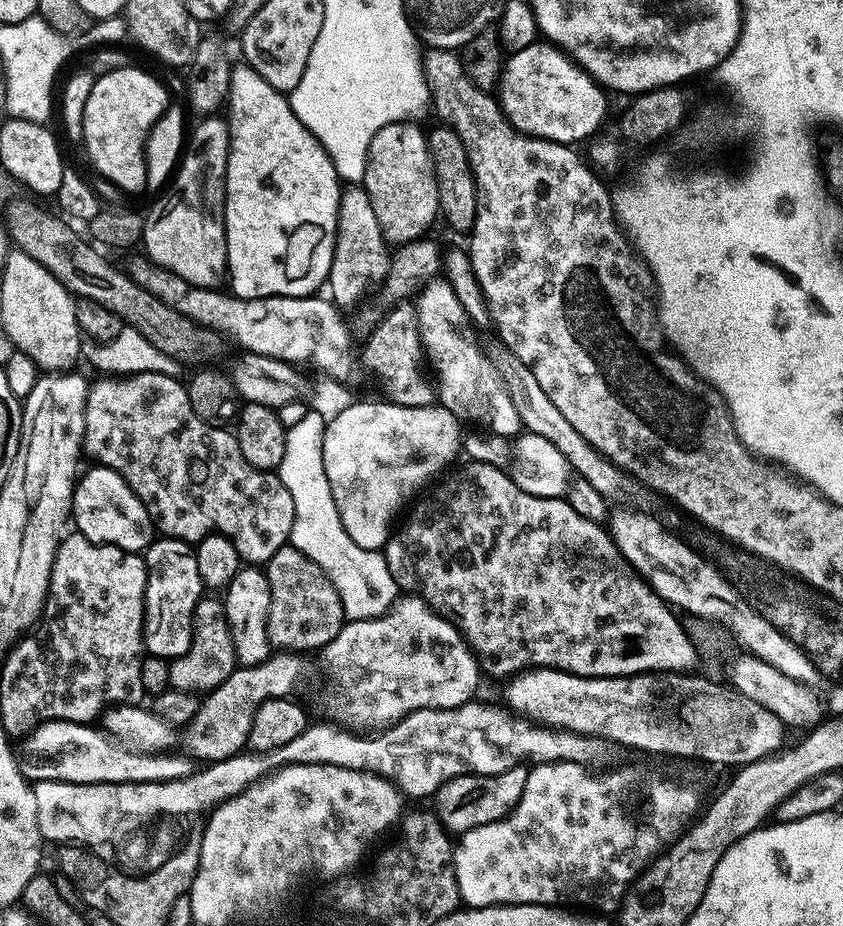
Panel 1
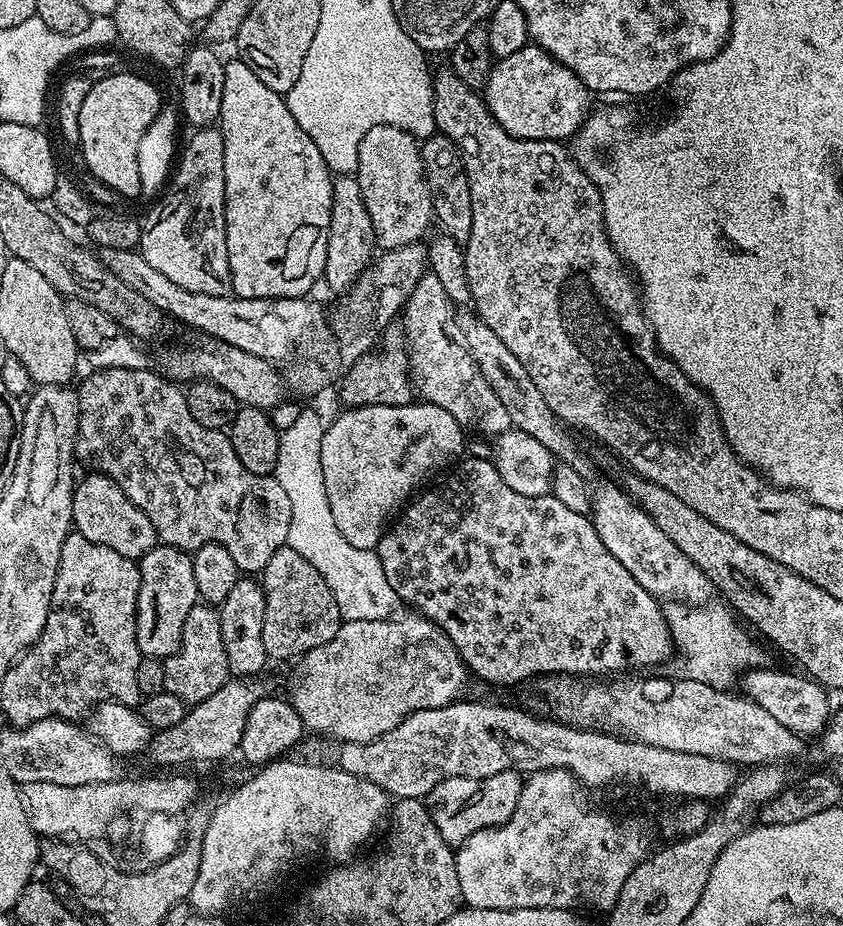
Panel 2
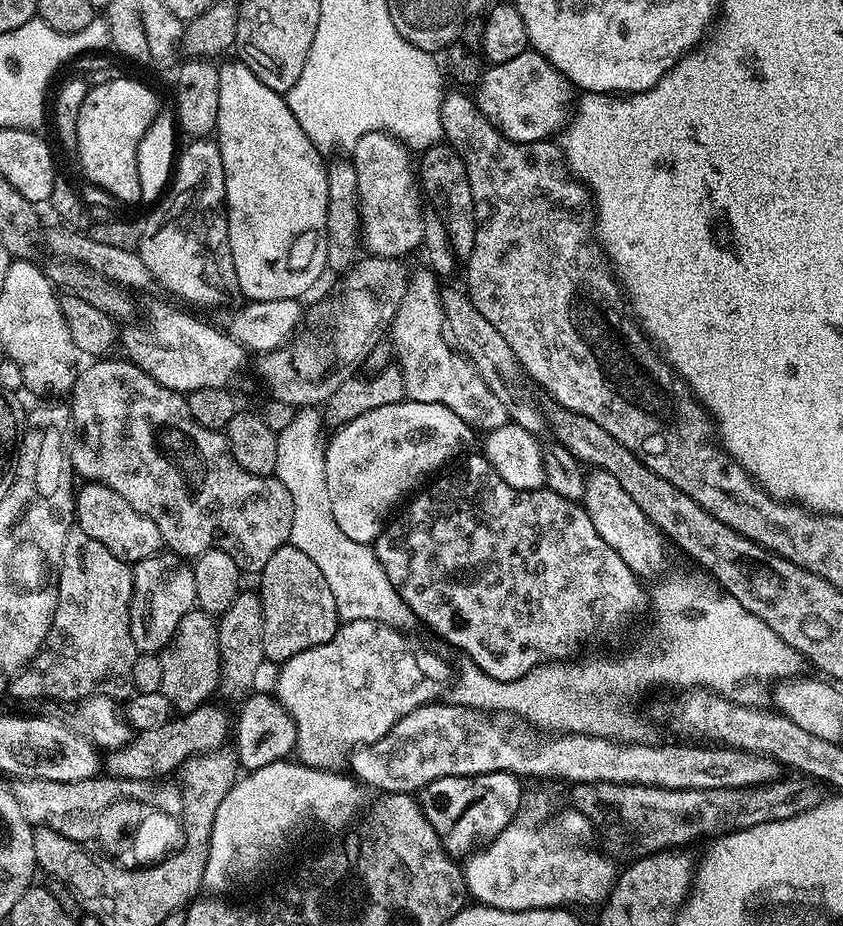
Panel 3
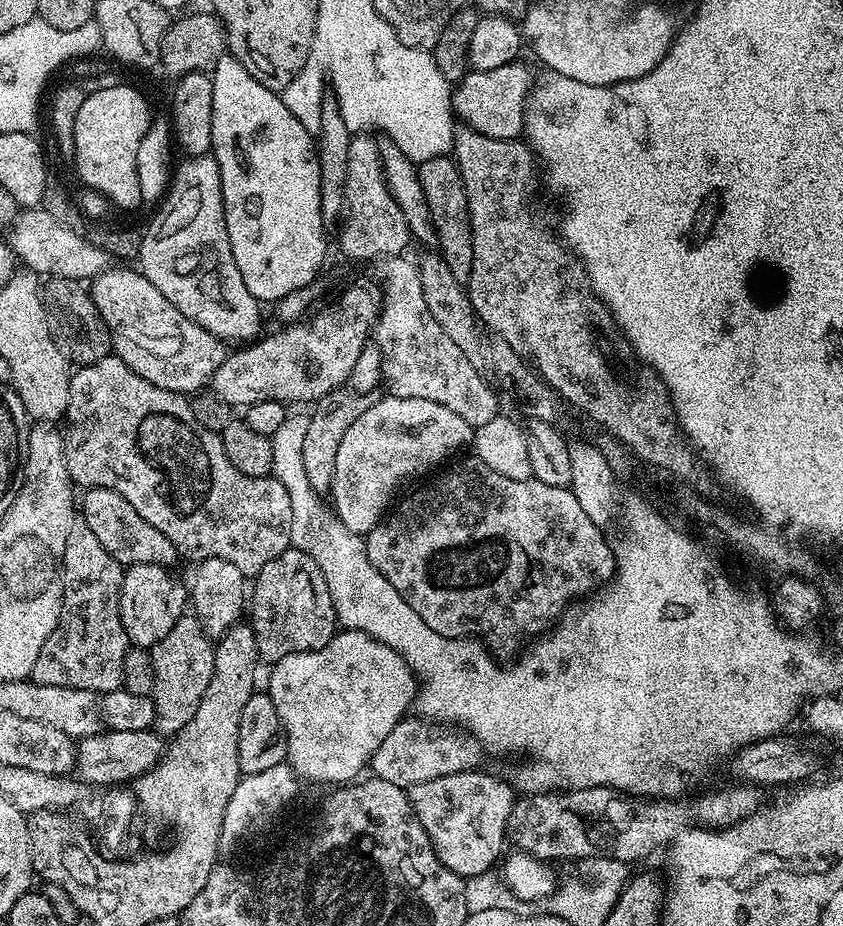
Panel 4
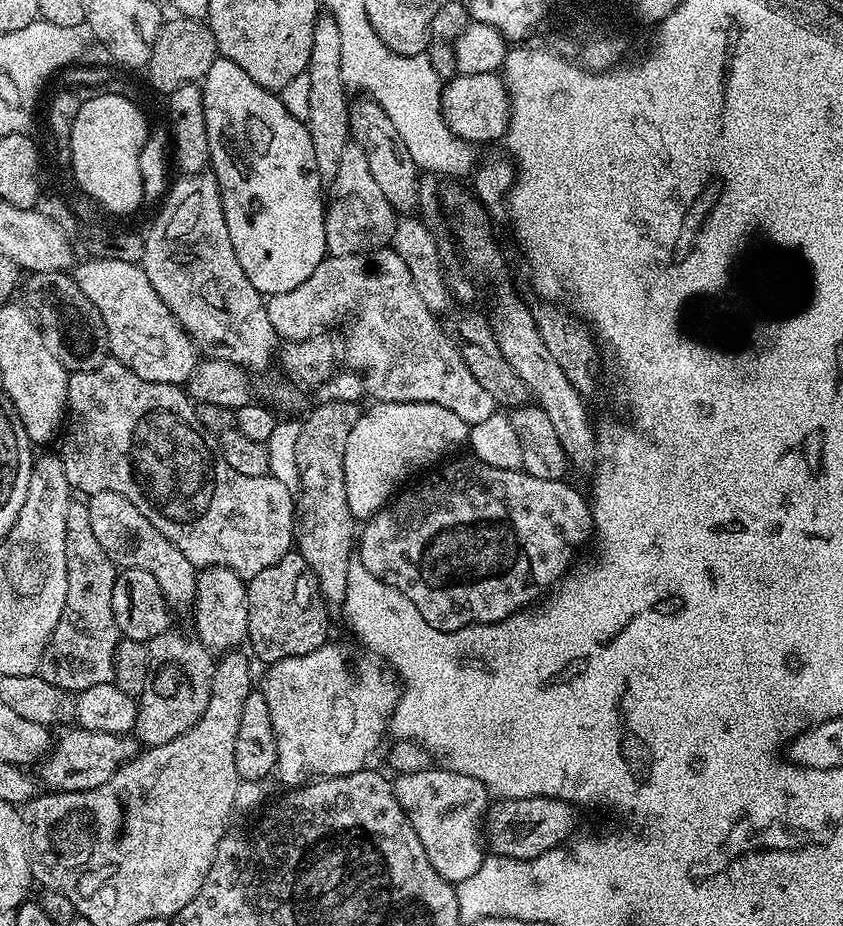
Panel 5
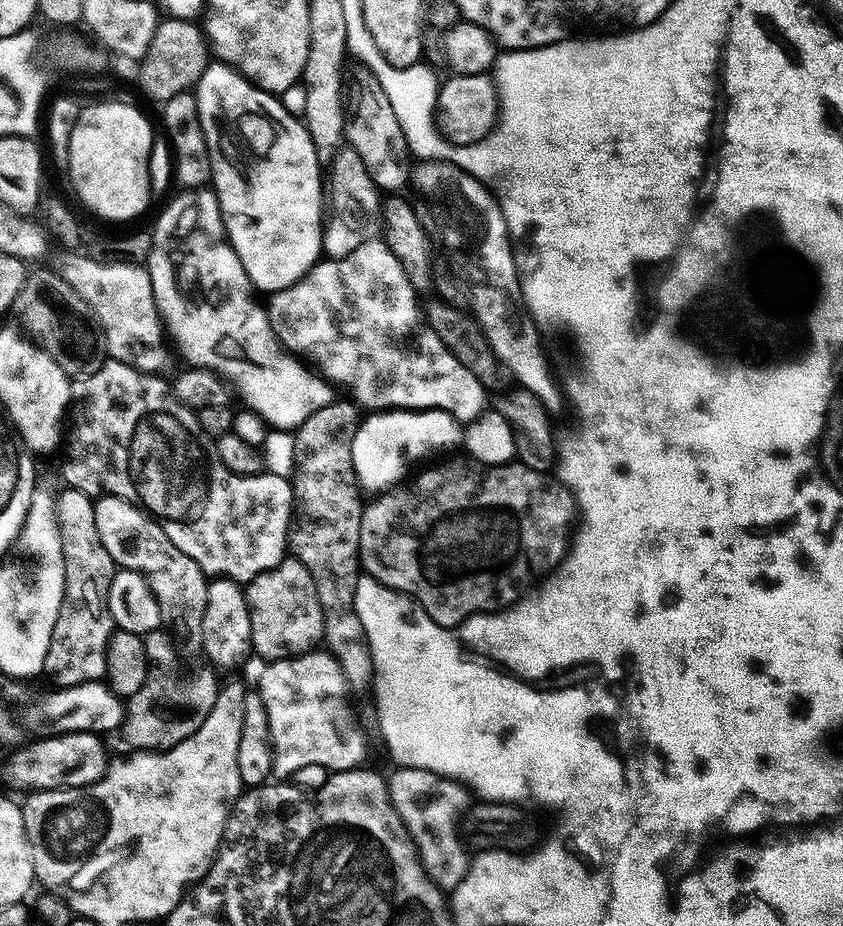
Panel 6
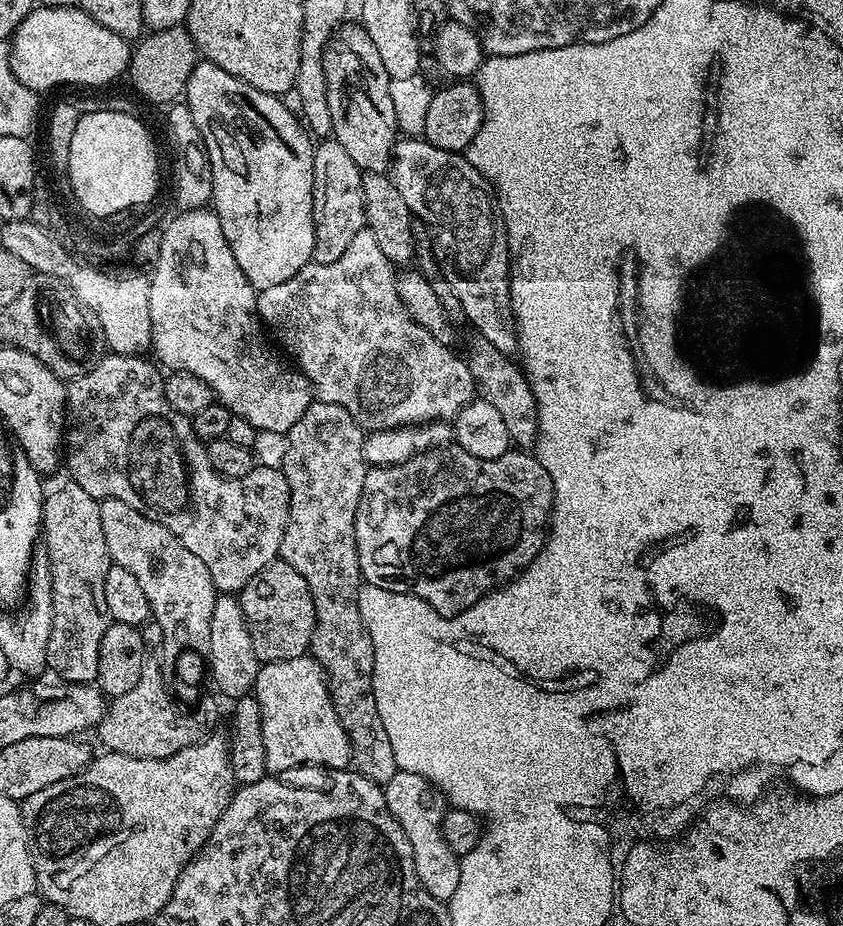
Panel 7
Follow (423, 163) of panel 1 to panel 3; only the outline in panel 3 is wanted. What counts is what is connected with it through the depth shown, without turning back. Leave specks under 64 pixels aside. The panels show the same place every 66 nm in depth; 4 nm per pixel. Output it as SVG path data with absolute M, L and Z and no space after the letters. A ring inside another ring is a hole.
M374 132L358 138L354 153L363 251L369 256L392 259L417 251L421 247L423 213L414 198L414 168L410 166L409 149L387 132Z

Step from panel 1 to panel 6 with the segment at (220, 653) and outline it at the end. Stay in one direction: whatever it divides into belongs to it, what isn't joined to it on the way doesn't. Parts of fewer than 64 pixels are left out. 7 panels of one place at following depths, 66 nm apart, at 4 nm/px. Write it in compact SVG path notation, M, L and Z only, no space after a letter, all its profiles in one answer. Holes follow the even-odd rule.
M160 630L147 633L144 645L148 655L148 677L146 682L142 682L142 690L138 690L138 694L127 697L122 733L129 749L167 752L169 748L178 746L178 742L190 738L190 734L194 734L194 730L206 722L210 710L216 704L217 673L211 667L204 666L201 672L194 673L187 680L176 657L177 645L173 637L168 634L163 636Z

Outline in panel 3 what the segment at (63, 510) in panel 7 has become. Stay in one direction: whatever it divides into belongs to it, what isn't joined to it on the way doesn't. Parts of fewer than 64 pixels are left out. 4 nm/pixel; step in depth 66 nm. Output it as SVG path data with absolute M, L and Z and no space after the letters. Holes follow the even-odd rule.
M78 526L68 529L68 537L66 538L66 546L62 550L58 561L58 575L56 577L56 585L58 586L58 602L54 610L54 618L50 630L44 639L44 645L40 648L40 653L33 658L32 663L22 672L22 678L17 676L12 679L10 685L11 695L16 695L20 700L40 700L45 696L48 700L68 700L67 702L75 702L93 696L94 694L106 694L111 700L123 702L129 696L136 692L134 686L134 658L138 654L134 646L134 638L130 638L130 598L132 597L132 568L129 561L118 558L114 554L110 554L110 550L106 550L106 546L102 546L102 542L98 542L94 538L90 538L90 534L86 534Z

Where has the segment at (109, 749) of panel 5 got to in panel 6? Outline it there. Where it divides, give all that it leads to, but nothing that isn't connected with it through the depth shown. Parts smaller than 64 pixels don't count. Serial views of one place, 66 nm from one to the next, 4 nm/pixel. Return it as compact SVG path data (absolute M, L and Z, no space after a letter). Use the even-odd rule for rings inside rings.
M64 732L61 736L45 736L33 739L33 744L20 748L4 764L4 780L12 788L21 788L21 793L45 792L55 788L81 788L90 782L98 782L108 769L110 756L104 753L104 744L95 732Z

